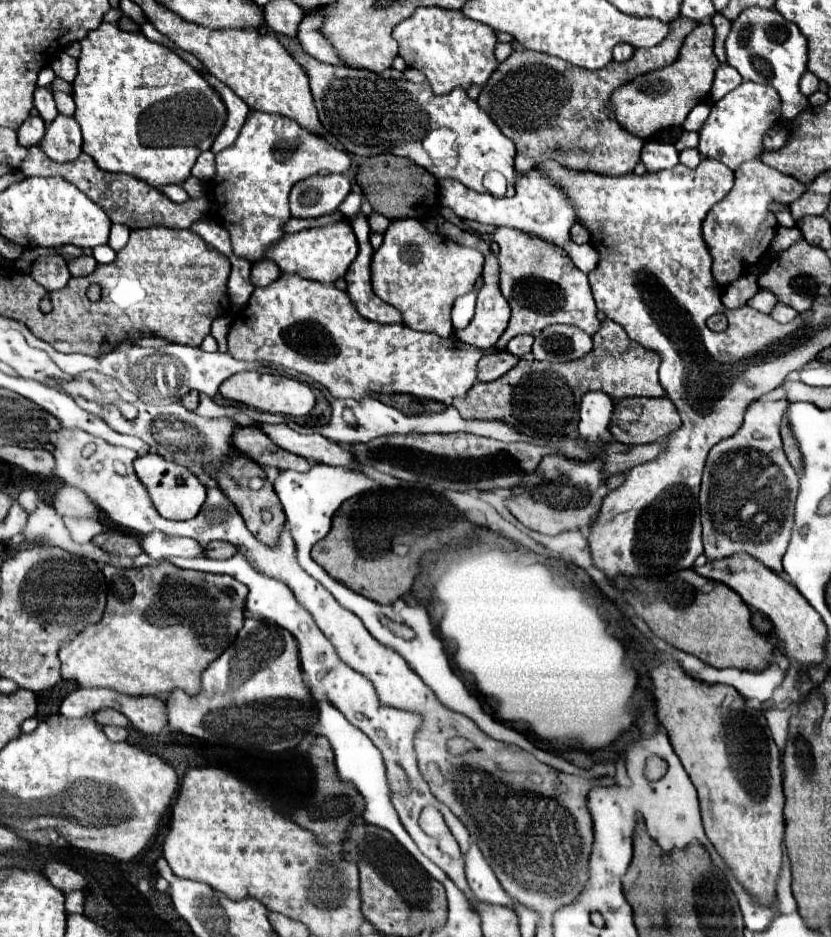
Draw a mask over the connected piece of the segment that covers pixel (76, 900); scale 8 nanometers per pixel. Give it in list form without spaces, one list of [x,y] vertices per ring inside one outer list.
[[[82,892],[66,894],[66,912],[68,914],[82,914],[84,912],[84,896],[82,896]]]

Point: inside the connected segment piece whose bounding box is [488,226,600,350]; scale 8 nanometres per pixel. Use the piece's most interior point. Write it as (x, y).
(543, 287)

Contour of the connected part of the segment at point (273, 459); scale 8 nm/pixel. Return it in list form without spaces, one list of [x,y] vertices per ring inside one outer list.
[[[240,426],[232,432],[232,446],[250,456],[260,466],[274,466],[278,470],[296,470],[306,472],[310,468],[310,462],[302,456],[294,456],[270,442],[258,428],[254,426]]]

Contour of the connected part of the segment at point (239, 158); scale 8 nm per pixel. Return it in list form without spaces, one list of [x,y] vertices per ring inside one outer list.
[[[250,112],[236,142],[216,154],[214,178],[220,178],[220,212],[214,212],[214,218],[228,230],[232,252],[248,262],[262,260],[266,250],[284,236],[284,226],[290,220],[288,194],[298,180],[312,174],[344,174],[352,166],[348,152],[310,134],[290,118],[281,118],[283,121],[275,125],[275,132],[282,135],[276,136],[276,116]]]

